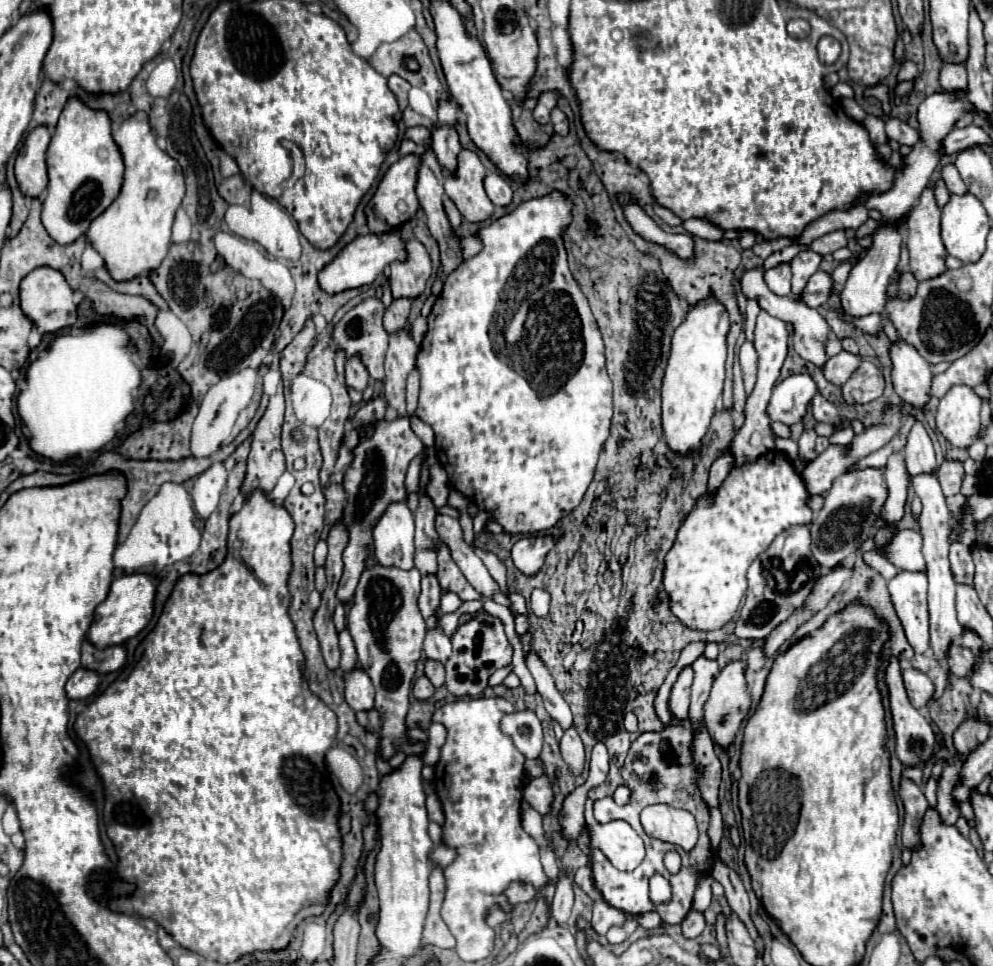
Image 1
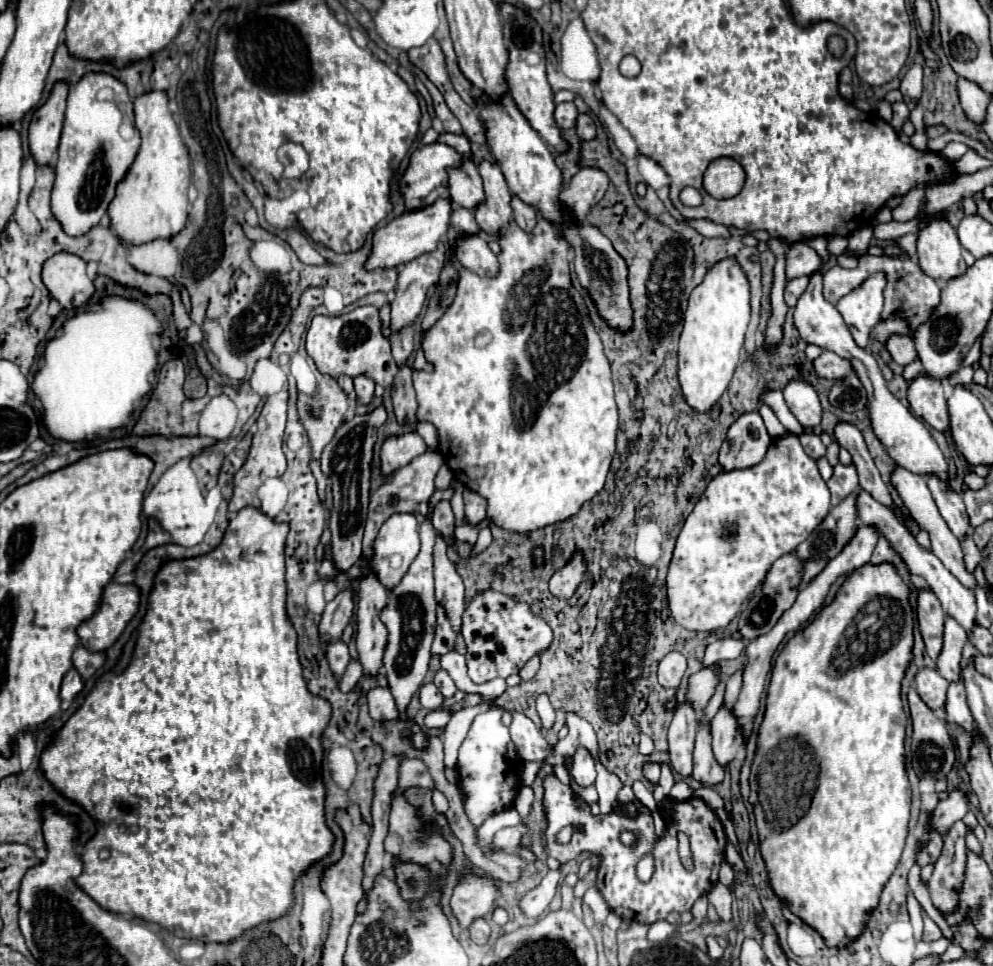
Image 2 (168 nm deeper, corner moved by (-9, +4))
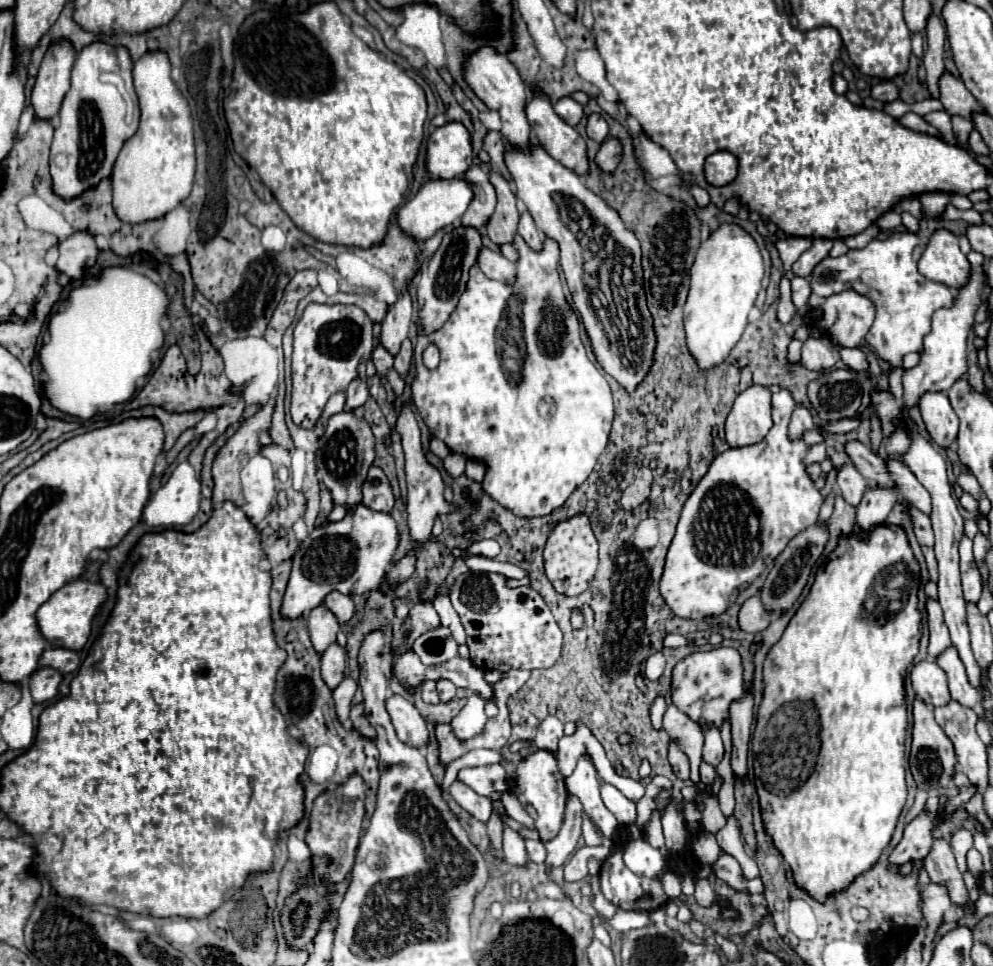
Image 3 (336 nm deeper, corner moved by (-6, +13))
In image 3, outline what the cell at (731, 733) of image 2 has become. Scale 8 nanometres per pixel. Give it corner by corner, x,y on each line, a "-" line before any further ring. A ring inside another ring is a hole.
709,728
705,732
705,746
703,746
703,760
711,766
717,766
723,758
723,742
717,728

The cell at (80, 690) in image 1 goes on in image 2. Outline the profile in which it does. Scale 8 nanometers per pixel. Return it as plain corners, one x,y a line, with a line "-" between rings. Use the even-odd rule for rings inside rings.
70,669
62,681
62,691
60,697
66,701
72,701
80,691
84,689
84,681
80,679
80,673
76,669

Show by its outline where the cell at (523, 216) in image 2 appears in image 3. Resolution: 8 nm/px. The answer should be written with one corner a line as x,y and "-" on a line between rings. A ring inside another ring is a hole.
529,212
521,214
521,220
519,220
519,236
527,242
527,246
531,250
541,250
543,238
541,238
541,234
539,234
539,230
537,230
537,226
535,226
535,222
533,222
533,218
531,218

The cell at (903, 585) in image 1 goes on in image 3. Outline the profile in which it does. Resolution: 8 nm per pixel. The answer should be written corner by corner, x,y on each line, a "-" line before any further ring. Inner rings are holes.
927,600
927,614
929,614
929,632
931,632
927,660
935,662
937,656
951,646
951,640
949,640
949,630
943,622
941,606
937,600

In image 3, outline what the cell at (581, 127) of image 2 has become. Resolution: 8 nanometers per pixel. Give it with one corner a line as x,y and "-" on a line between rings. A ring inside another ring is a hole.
591,114
587,120
587,136
593,138
595,142
605,142
605,138
609,136
609,124
605,122
603,116
599,114

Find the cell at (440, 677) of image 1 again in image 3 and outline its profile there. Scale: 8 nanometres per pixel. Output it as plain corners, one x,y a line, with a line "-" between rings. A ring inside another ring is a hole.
439,680
437,682
437,692
439,692
439,700
441,702
449,702
449,700
453,700
455,698
455,686
453,686
453,682
449,682
449,680

